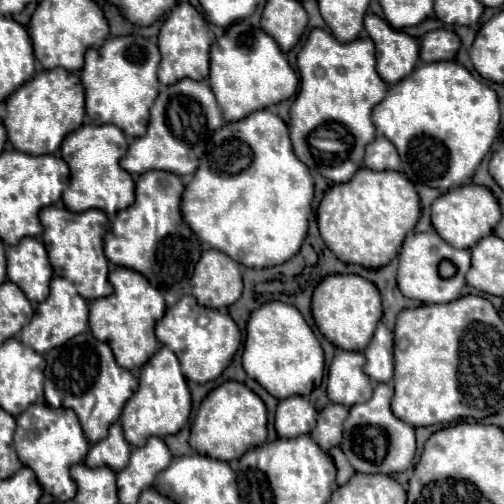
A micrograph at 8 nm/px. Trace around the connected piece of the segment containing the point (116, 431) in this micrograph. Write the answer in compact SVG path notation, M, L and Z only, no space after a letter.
M112 424L108 430L108 436L96 444L90 446L88 456L86 456L86 466L88 468L98 468L98 466L108 466L114 472L120 472L128 460L130 460L130 444L124 440L120 424Z

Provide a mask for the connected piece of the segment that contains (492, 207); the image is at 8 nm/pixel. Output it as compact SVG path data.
M466 184L452 188L432 204L432 226L440 238L454 248L472 248L480 238L490 236L494 226L500 222L500 206L488 188L478 184Z

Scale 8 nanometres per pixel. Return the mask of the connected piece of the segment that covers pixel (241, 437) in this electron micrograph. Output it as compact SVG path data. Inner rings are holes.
M228 380L214 388L200 404L196 418L190 428L190 446L216 460L236 460L246 450L262 446L266 442L266 406L264 402L244 384Z

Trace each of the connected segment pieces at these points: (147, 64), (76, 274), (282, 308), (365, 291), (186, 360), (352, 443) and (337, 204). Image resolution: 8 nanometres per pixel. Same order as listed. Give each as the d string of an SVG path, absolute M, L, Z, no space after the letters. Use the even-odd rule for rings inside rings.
M118 36L108 38L100 50L90 48L86 52L84 68L82 68L82 86L86 90L86 114L94 124L116 124L126 136L144 136L150 120L150 106L154 104L158 96L158 70L160 64L160 52L154 38L142 38L142 36Z
M52 206L40 212L40 224L44 228L42 242L46 246L54 274L70 280L80 292L80 296L84 296L84 300L96 300L108 296L108 292L112 292L112 286L108 284L108 260L104 256L102 246L104 232L108 230L106 214L100 210L88 210L76 214L68 212L66 208Z
M268 302L250 314L242 366L246 374L274 398L282 400L296 394L306 398L324 378L324 352L318 338L296 308L284 302Z
M354 274L326 276L314 290L312 316L314 316L318 330L336 348L362 352L368 346L368 342L376 330L376 324L382 318L380 292L372 282L368 282L362 276L354 276Z
M184 296L176 306L166 310L164 318L156 324L156 338L176 352L184 376L198 384L220 378L240 348L240 330L234 320L220 310L196 304L194 296Z
M376 384L374 396L364 404L354 404L350 414L344 422L344 438L342 438L342 452L346 454L348 462L356 472L362 474L398 474L412 466L416 454L416 438L414 426L396 418L390 410L392 400L392 386L390 384Z
M360 168L348 184L334 184L326 190L318 206L318 228L334 256L364 268L390 264L410 230L420 218L420 198L414 184L402 172L372 172Z

